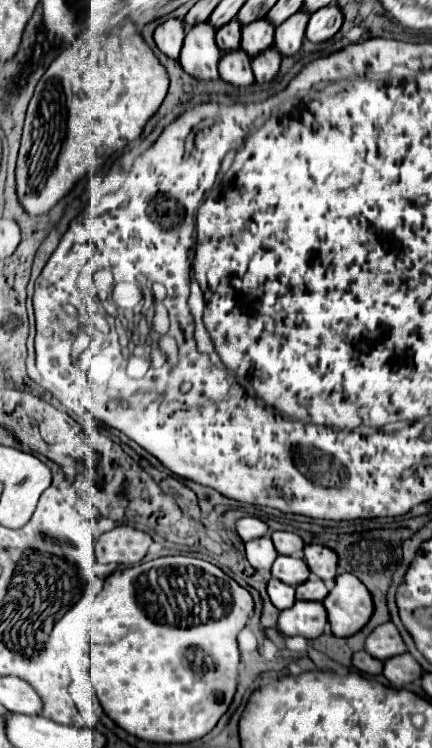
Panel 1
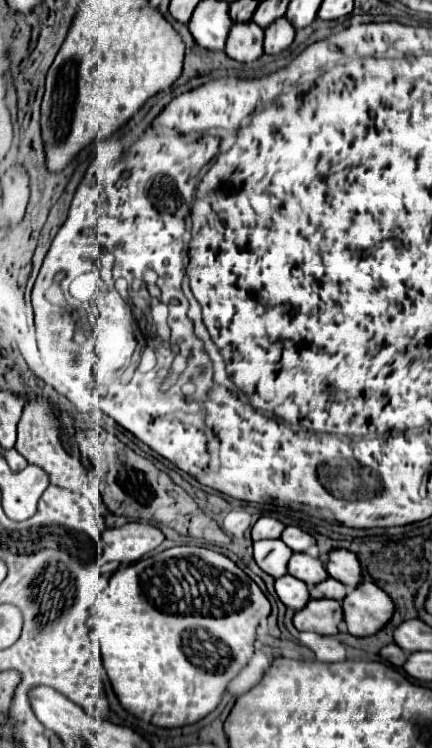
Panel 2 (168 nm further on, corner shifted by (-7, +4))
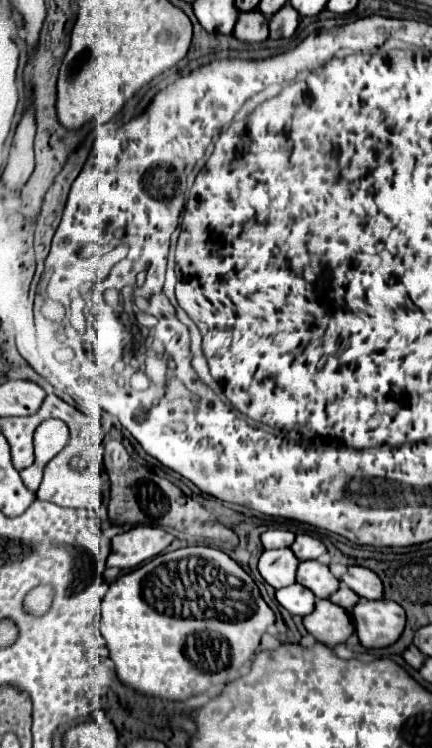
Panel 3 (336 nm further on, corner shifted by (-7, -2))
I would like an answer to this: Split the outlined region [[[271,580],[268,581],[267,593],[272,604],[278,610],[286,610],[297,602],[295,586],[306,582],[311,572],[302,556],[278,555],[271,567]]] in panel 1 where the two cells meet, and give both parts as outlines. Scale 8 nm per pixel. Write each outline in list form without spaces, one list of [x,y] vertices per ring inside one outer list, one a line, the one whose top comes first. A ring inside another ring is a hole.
[[[278,555],[271,567],[271,576],[288,586],[298,586],[311,577],[311,572],[302,556]]]
[[[272,577],[267,584],[267,593],[270,596],[270,600],[272,604],[278,608],[278,610],[286,610],[297,602],[295,600],[295,587],[288,586],[288,584],[284,584],[281,580],[277,580]]]

